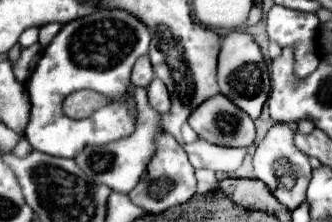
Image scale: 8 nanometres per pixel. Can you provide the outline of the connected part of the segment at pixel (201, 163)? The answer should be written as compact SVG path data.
M202 139L194 141L192 145L184 145L184 151L194 165L194 169L210 169L216 173L232 173L240 167L246 149L238 147L220 147L206 143Z

